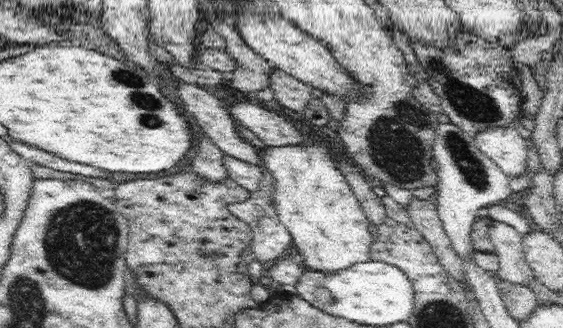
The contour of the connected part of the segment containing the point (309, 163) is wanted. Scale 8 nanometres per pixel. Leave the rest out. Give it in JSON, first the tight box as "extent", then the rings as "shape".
{"extent":[262,139,370,274],"shape":[[[309,139],[307,146],[262,150],[264,165],[275,177],[272,199],[280,224],[292,238],[291,246],[311,272],[335,274],[370,260],[369,220],[323,145]]]}

